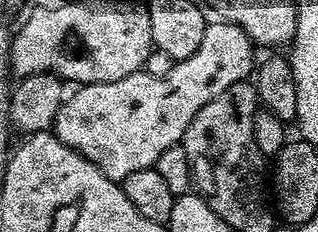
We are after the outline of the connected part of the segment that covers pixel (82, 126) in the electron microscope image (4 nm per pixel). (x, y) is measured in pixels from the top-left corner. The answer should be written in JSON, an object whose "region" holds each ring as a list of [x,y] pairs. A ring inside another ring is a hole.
{"region":[[[206,23],[199,50],[195,50],[191,58],[176,61],[173,68],[167,70],[167,74],[163,74],[163,78],[155,78],[142,70],[135,74],[127,74],[127,78],[119,78],[119,82],[80,85],[74,96],[66,95],[62,99],[53,119],[53,135],[87,162],[94,164],[104,176],[118,182],[125,180],[127,174],[135,174],[135,170],[154,167],[159,154],[163,154],[167,146],[184,141],[187,126],[191,126],[191,118],[195,118],[195,114],[199,114],[199,110],[203,110],[203,106],[207,106],[211,98],[219,98],[219,94],[228,92],[231,86],[246,79],[254,71],[255,45],[249,39],[249,35],[237,24],[216,23]]]}

